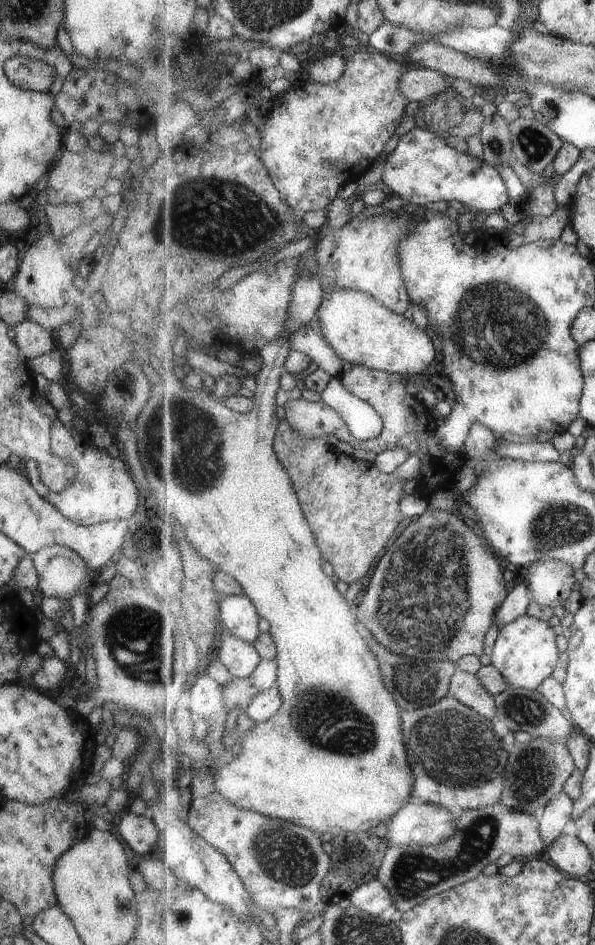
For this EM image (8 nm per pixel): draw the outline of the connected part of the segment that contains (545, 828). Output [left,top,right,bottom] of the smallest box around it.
[538,791,574,846]

